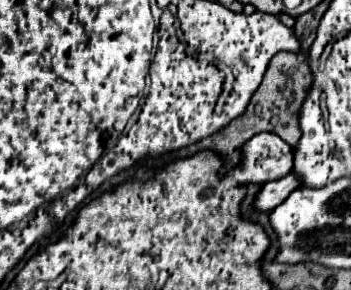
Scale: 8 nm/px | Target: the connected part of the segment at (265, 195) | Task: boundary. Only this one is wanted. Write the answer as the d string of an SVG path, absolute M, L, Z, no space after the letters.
M290 172L286 178L280 178L280 180L272 180L272 182L266 182L262 186L262 190L256 194L254 202L252 202L252 208L256 212L270 212L274 210L282 200L288 198L288 194L292 190L298 188L298 178Z

